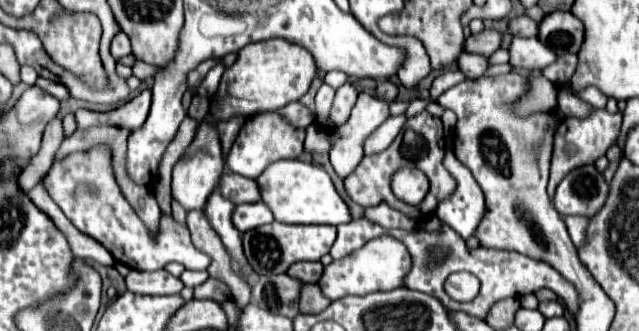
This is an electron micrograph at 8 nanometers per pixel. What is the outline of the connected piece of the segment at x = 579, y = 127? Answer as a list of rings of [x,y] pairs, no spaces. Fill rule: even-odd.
[[[592,109],[590,115],[586,115],[584,119],[578,117],[566,117],[562,119],[556,137],[554,137],[554,155],[552,155],[552,167],[550,167],[550,183],[548,183],[548,195],[554,195],[556,185],[564,179],[566,173],[570,173],[572,169],[580,167],[580,165],[590,165],[594,163],[598,157],[602,157],[606,153],[606,149],[616,143],[618,139],[618,131],[620,131],[620,123],[622,123],[622,113],[610,113],[606,109]]]

